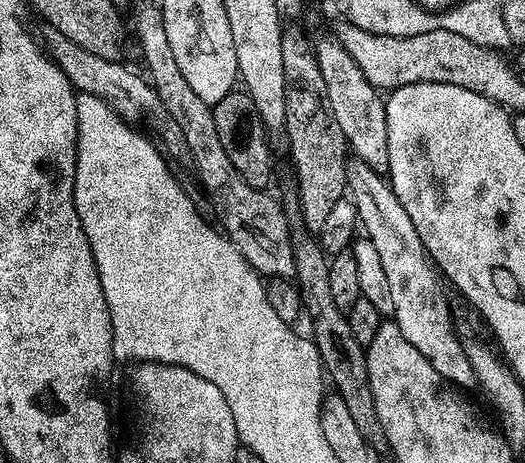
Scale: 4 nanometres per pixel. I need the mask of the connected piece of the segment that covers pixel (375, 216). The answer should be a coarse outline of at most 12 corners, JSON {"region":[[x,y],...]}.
{"region":[[355,156],[346,189],[380,255],[404,340],[476,381],[447,287],[404,204]]}

